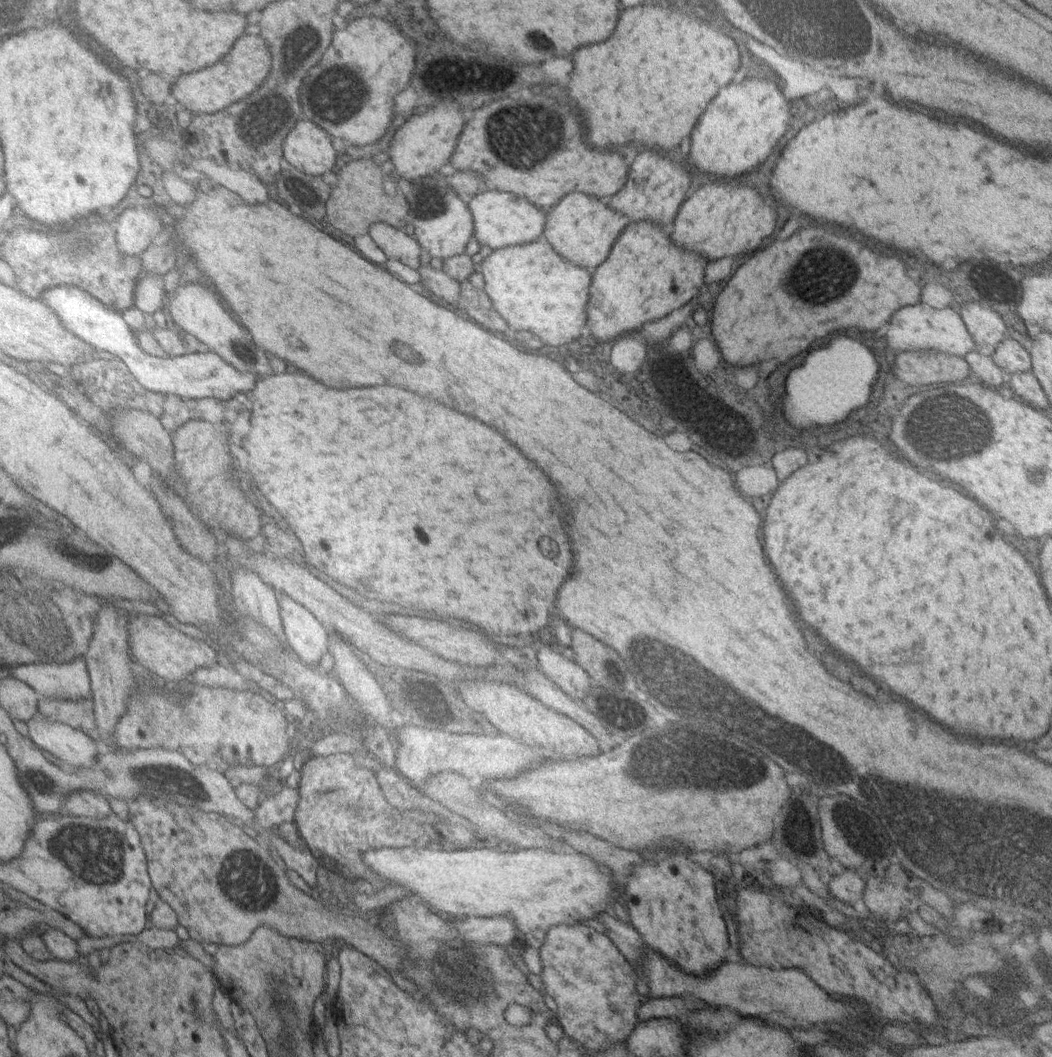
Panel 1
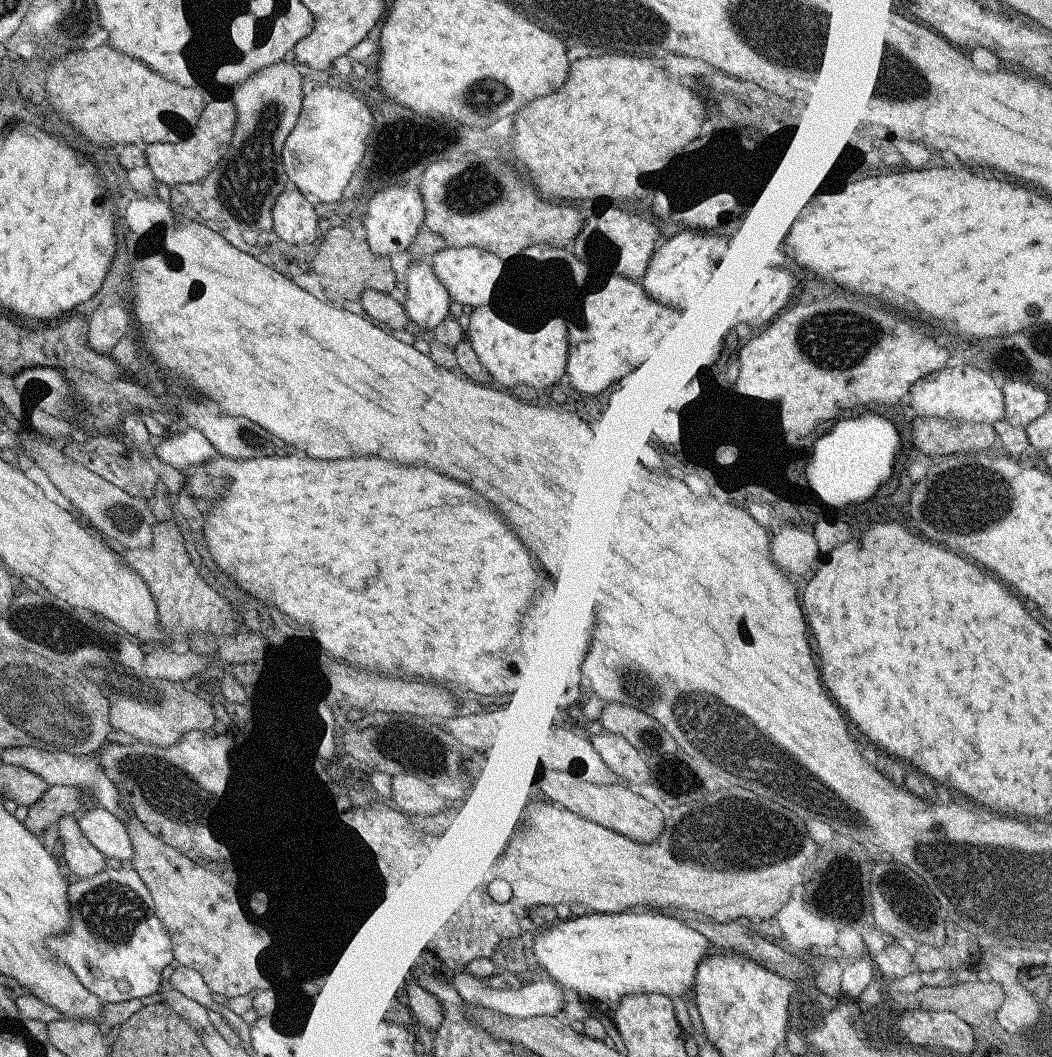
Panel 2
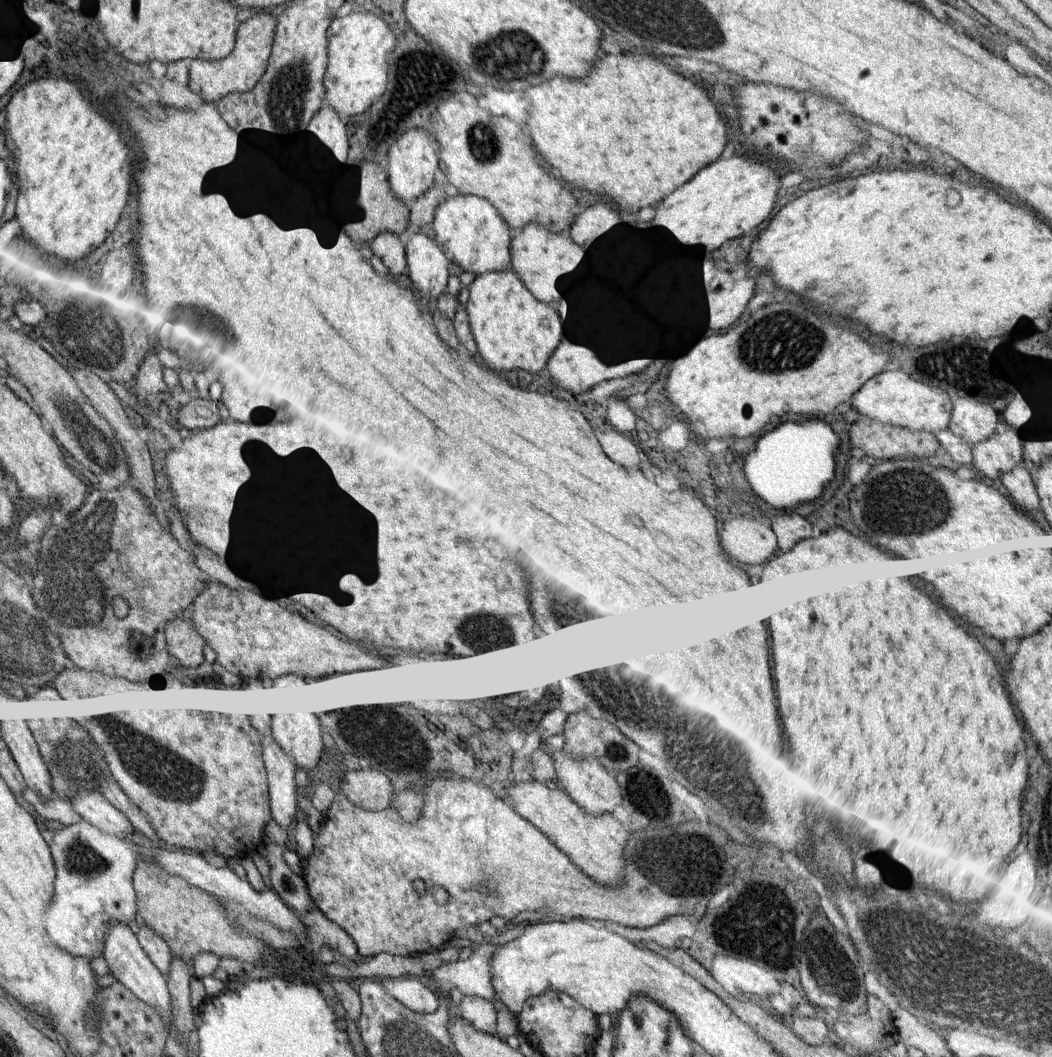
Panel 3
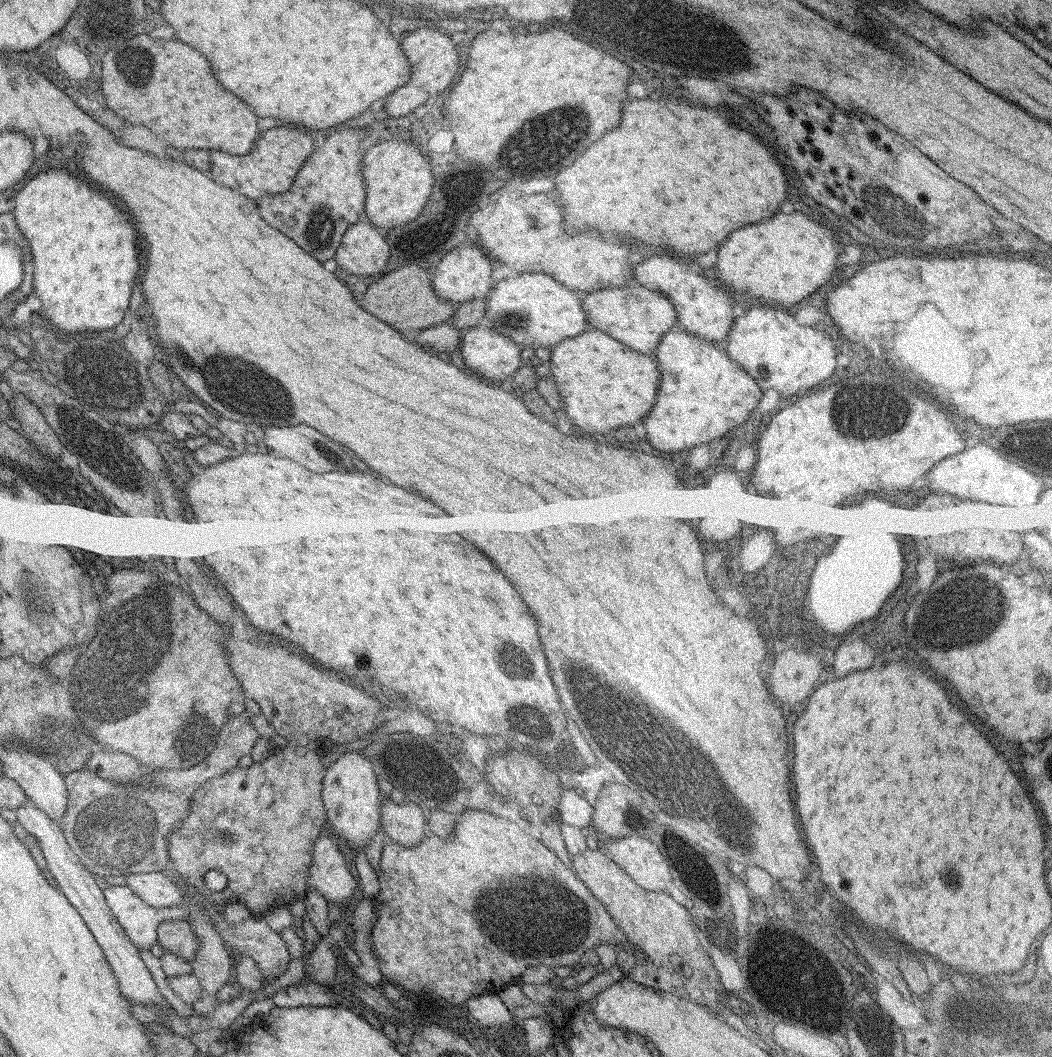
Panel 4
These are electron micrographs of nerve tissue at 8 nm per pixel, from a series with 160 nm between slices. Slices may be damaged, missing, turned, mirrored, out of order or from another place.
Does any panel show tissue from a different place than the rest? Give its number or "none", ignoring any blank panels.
none

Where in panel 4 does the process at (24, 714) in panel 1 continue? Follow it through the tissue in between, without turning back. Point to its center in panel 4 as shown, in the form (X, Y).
(8, 795)

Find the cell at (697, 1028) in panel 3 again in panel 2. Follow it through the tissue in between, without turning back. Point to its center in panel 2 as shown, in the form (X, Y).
(604, 957)

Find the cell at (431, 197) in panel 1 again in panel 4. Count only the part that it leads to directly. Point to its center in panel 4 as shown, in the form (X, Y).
(487, 353)

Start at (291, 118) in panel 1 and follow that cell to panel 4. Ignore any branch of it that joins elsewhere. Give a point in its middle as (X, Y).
(326, 203)

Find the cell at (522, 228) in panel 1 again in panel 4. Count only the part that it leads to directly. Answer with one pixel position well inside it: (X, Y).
(536, 312)

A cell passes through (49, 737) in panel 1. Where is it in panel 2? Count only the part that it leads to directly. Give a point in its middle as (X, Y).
(110, 835)

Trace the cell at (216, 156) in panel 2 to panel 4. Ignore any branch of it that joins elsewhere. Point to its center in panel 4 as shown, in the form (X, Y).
(270, 170)

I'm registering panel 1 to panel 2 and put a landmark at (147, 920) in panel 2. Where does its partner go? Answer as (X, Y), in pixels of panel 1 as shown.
(138, 851)

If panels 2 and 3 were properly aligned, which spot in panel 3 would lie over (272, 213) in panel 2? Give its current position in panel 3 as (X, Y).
(312, 122)

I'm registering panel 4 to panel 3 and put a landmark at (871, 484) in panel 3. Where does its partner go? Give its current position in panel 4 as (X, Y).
(953, 582)

